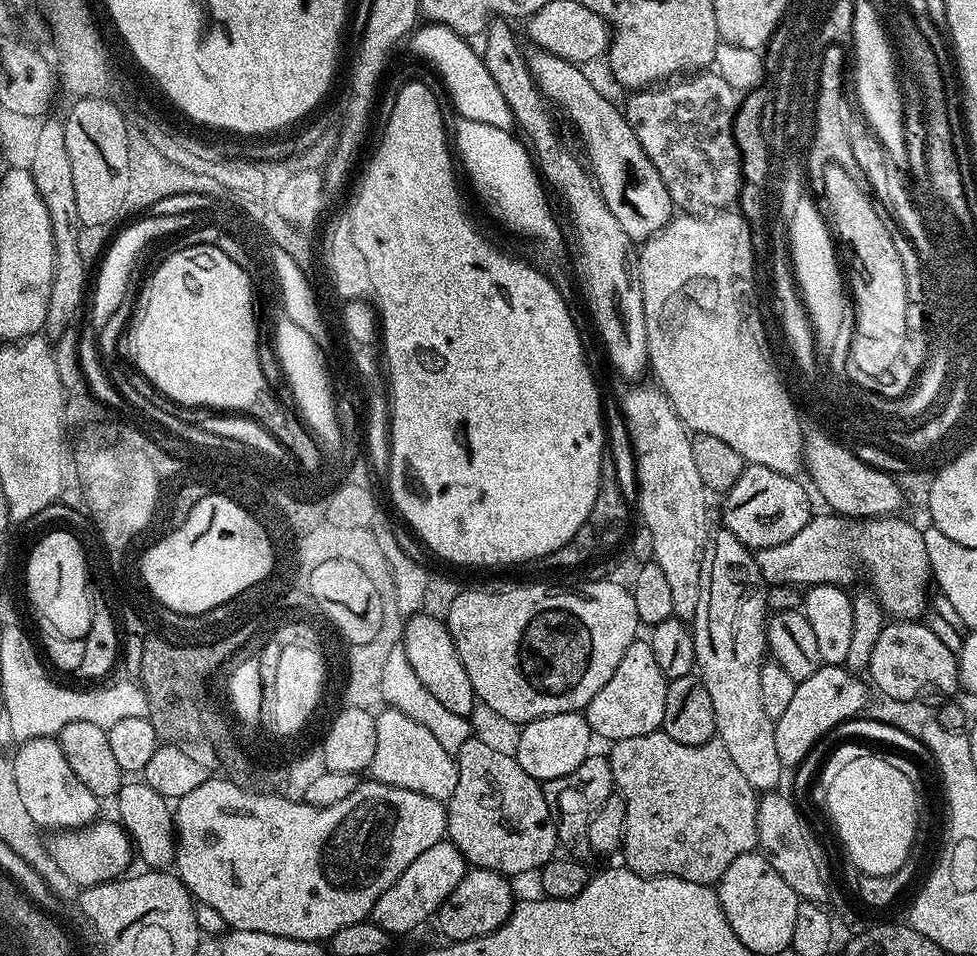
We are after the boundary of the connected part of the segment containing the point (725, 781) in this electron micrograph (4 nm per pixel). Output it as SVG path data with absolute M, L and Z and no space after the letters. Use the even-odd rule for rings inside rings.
M661 730L642 734L638 738L622 738L615 741L609 748L612 749L606 752L606 759L612 771L612 782L625 800L626 822L624 823L624 839L622 841L623 867L637 872L639 876L673 876L674 878L682 878L686 882L698 882L712 886L719 882L726 866L730 866L730 862L734 862L734 858L753 851L757 847L756 806L758 793L750 786L750 782L746 782L742 770L738 770L737 764L730 758L730 753L727 752L726 746L722 746L720 739L713 738L698 746L686 746L682 742L674 742L674 738L670 738Z

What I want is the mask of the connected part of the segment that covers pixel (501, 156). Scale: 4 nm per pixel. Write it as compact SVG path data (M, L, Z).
M460 116L457 121L456 132L454 128L454 148L458 153L459 163L460 160L464 163L464 168L468 171L468 176L472 179L477 194L488 203L489 210L510 231L537 240L536 248L540 251L541 261L539 260L539 263L542 265L543 271L551 278L552 284L559 292L567 293L572 280L568 277L568 248L564 245L564 232L560 229L559 222L552 217L552 208L548 205L549 193L542 183L542 177L534 163L534 157L526 147L525 141L512 132L498 130L498 126L486 126L486 122L474 122L465 116Z

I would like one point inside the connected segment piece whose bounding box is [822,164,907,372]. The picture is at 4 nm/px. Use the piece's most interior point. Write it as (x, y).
(878, 289)

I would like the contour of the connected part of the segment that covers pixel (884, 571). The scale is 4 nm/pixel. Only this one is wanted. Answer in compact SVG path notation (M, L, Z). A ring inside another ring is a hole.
M896 514L871 518L827 515L813 515L790 542L762 548L755 553L765 585L848 586L856 576L856 560L861 560L872 579L871 591L880 600L885 613L898 620L919 621L924 612L924 587L930 584L923 531L916 529L911 519L899 520L901 517Z

